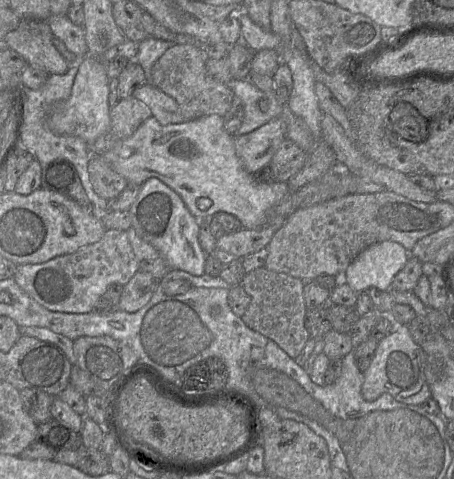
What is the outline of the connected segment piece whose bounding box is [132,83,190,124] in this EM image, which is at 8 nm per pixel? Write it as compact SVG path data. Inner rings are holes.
M152 84L136 88L132 96L144 103L161 124L177 124L190 121L181 112L177 102Z

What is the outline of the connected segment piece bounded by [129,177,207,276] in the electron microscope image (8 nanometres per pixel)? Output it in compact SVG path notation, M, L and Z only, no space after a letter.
M155 177L147 179L130 207L131 227L136 234L152 245L171 270L182 270L193 276L205 274L207 254L198 241L199 221L189 212L181 197Z

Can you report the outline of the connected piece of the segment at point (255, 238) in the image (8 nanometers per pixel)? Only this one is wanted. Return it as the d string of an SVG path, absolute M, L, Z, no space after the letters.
M265 225L261 229L249 230L241 228L233 233L226 233L216 241L218 249L243 259L265 247L271 241L280 225Z

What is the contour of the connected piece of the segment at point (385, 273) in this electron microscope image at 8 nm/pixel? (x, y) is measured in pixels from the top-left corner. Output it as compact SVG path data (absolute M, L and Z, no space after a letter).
M383 241L365 248L347 267L346 282L357 293L376 288L389 291L394 277L404 268L409 258L409 252L399 243Z

